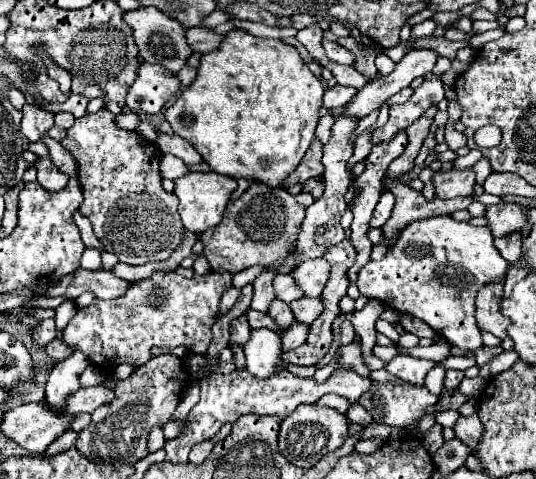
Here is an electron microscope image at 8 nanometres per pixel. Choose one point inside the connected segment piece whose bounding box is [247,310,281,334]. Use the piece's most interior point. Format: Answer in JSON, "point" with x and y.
{"point":[256,320]}

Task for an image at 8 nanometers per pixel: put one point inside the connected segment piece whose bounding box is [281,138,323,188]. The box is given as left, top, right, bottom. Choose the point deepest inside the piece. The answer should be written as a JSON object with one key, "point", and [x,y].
{"point":[310,166]}

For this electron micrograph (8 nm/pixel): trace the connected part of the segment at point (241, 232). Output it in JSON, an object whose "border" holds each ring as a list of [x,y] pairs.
{"border":[[[251,180],[249,188],[237,200],[227,204],[223,224],[199,236],[205,242],[203,252],[213,272],[237,274],[249,266],[255,264],[267,266],[295,252],[295,238],[299,236],[305,210],[311,204],[313,204],[313,196],[309,192],[289,194],[283,188],[271,188],[267,184]]]}

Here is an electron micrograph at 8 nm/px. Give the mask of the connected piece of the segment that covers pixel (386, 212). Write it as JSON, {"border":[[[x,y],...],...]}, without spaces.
{"border":[[[383,192],[381,200],[377,202],[377,206],[373,210],[373,216],[369,220],[371,228],[381,228],[389,220],[389,216],[393,212],[393,204],[395,204],[395,196],[391,192]]]}

